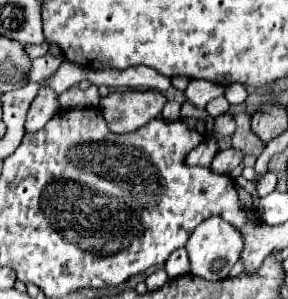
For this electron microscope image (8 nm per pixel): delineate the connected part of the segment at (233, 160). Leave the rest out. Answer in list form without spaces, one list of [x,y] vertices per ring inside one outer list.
[[[225,149],[225,151],[219,151],[211,163],[211,169],[215,173],[231,173],[239,163],[243,161],[243,151],[239,149]]]

